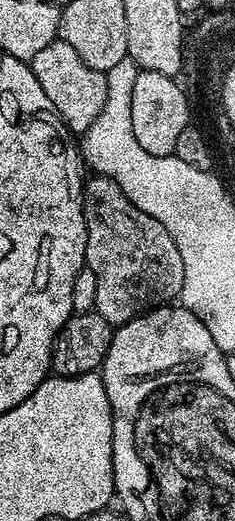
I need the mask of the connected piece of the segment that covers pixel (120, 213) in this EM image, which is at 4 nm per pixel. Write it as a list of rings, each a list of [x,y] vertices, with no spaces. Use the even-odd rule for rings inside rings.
[[[93,174],[91,178],[84,184],[84,220],[86,221],[86,253],[84,254],[84,262],[89,271],[94,273],[95,284],[97,285],[97,299],[94,309],[102,317],[106,317],[108,323],[119,325],[129,323],[134,317],[153,311],[155,307],[162,307],[179,300],[182,281],[184,280],[182,253],[178,253],[178,245],[174,245],[174,237],[170,237],[170,233],[166,233],[166,225],[162,225],[162,221],[154,221],[154,217],[150,217],[150,213],[142,213],[142,209],[138,209],[138,205],[134,205],[134,201],[130,201],[130,197],[126,197],[126,193],[122,193],[122,189],[118,189],[118,185],[110,177]]]

